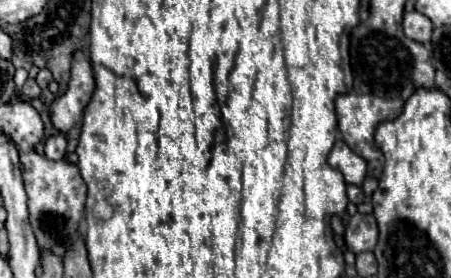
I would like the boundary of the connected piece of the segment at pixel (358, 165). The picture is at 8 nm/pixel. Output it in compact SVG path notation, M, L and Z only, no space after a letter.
M335 141L331 153L329 153L329 159L327 163L341 171L343 177L345 177L345 183L349 185L361 185L363 179L365 179L365 171L367 171L367 163L365 159L361 159L359 155L355 155L345 141Z

